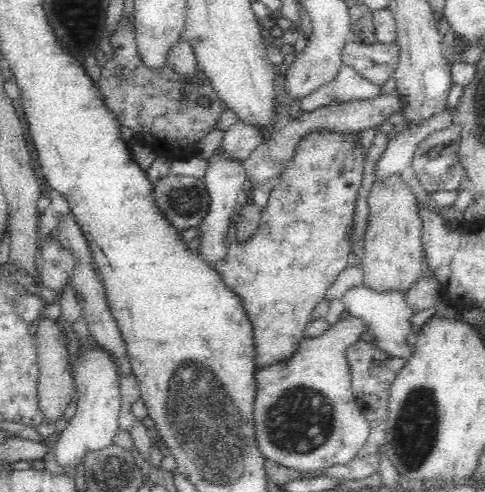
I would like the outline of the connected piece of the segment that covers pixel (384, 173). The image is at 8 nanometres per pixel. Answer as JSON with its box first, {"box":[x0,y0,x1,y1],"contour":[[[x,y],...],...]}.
{"box":[374,107,457,183],"contour":[[[446,107],[441,113],[435,114],[417,125],[409,126],[395,138],[388,141],[384,151],[374,165],[374,183],[391,176],[400,175],[402,170],[411,166],[418,145],[431,132],[446,128],[451,124],[451,116],[456,119],[457,112]]]}

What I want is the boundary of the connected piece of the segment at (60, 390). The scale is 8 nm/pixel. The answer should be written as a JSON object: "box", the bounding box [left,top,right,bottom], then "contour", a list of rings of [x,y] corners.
{"box":[35,318,74,422],"contour":[[[48,318],[38,324],[35,334],[37,342],[37,361],[39,366],[38,377],[38,406],[44,413],[46,422],[54,422],[62,418],[64,409],[68,406],[74,393],[74,380],[68,369],[68,350],[66,349],[66,337],[58,329],[56,320]]]}

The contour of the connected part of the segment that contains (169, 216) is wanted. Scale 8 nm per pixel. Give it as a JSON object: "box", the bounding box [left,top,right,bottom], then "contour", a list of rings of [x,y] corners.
{"box":[152,174,210,232],"contour":[[[168,174],[152,182],[152,195],[154,205],[178,232],[198,227],[210,204],[205,177]]]}

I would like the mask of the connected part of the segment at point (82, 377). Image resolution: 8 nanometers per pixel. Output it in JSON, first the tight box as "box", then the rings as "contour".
{"box":[53,347,121,474],"contour":[[[98,347],[84,352],[82,358],[74,362],[74,380],[77,385],[78,402],[75,415],[69,420],[66,429],[61,432],[58,444],[53,450],[54,461],[66,474],[74,473],[77,467],[86,462],[90,452],[98,452],[114,445],[114,436],[119,429],[119,412],[121,411],[121,390],[116,365],[110,354]]]}

